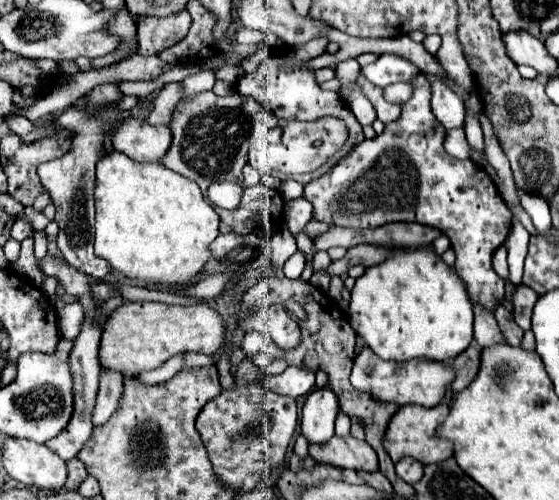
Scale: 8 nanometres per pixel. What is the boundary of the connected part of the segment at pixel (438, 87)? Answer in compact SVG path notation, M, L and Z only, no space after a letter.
M427 76L427 80L433 86L433 114L435 118L443 124L445 130L451 128L463 128L463 118L465 118L465 108L463 102L457 94L453 94L439 76Z

